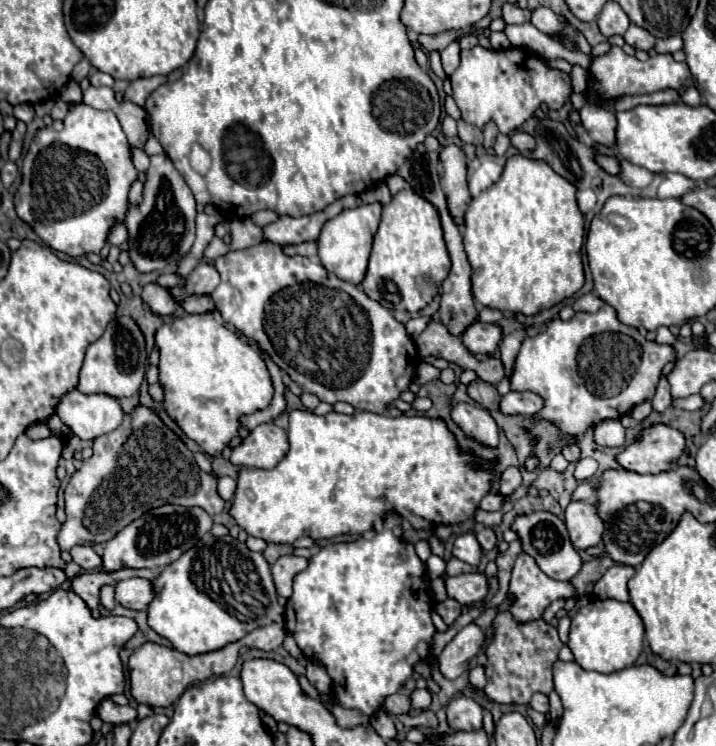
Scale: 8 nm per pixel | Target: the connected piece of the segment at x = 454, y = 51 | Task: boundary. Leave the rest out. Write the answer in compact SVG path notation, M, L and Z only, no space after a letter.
M452 42L450 46L446 46L446 48L440 52L440 56L442 56L444 72L450 76L450 74L458 68L458 64L460 64L460 46L458 46L458 42Z

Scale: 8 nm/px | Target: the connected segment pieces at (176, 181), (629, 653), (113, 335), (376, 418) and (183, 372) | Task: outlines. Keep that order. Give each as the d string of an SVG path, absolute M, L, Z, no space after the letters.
M150 156L142 202L130 206L124 218L128 230L128 254L136 270L144 274L152 270L160 272L168 264L178 262L178 258L182 258L194 244L194 218L196 200L180 172L176 172L172 160L168 160L168 156Z
M590 598L588 604L582 606L572 618L568 646L574 654L574 660L584 670L610 674L632 666L642 652L642 642L644 642L644 624L630 602L618 602L610 598L606 600Z
M118 316L108 324L104 334L88 346L76 388L84 394L102 392L114 398L134 396L140 390L146 368L148 368L148 354L146 354L146 340L142 330L130 316Z
M292 410L288 414L288 452L272 470L240 468L236 478L236 494L228 514L250 536L274 544L292 544L300 536L314 540L338 534L364 534L382 522L384 514L396 510L410 520L414 528L432 524L458 524L478 510L478 502L488 494L492 472L490 464L478 468L468 454L460 454L454 436L442 420L422 416L390 418L372 412L346 416L330 412L316 416L310 410Z
M186 314L170 326L164 324L156 332L156 346L160 348L160 384L166 394L164 408L180 424L186 436L198 442L210 456L218 456L230 442L228 432L238 432L238 418L242 414L252 414L266 408L274 396L272 380L260 354L240 340L224 322L214 320L214 314Z

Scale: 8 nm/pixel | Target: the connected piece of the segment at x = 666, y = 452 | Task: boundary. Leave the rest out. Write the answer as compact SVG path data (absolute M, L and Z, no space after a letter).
M664 424L644 428L640 438L618 454L618 464L638 474L670 470L684 454L684 436Z

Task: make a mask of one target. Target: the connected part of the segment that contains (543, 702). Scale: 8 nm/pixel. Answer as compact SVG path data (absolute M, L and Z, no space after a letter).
M536 692L536 694L532 696L532 700L530 700L530 706L532 706L536 712L548 714L548 710L550 710L550 706L548 706L548 696L546 696L546 694Z

